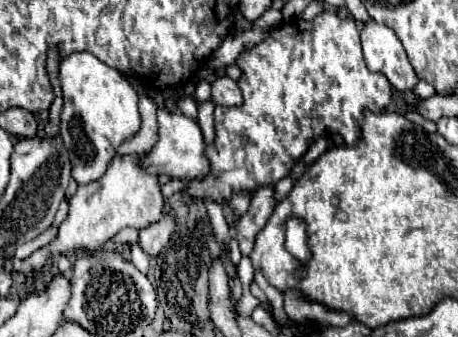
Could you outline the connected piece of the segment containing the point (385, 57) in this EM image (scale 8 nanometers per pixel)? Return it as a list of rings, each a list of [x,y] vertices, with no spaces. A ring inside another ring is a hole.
[[[367,21],[361,29],[361,45],[369,71],[383,73],[399,91],[409,91],[417,85],[419,79],[415,77],[411,63],[407,57],[399,57],[405,53],[405,49],[389,27]]]

